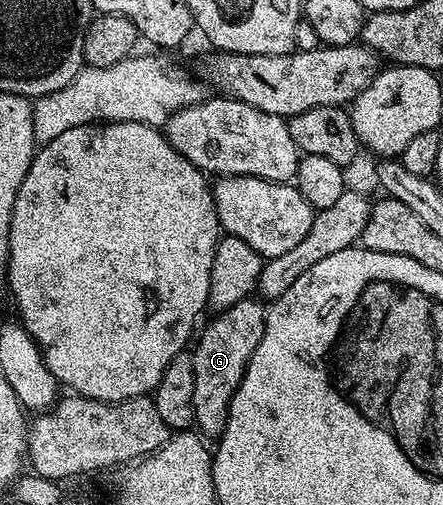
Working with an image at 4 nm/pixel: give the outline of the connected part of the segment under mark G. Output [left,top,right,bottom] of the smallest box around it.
[192,299,267,439]

